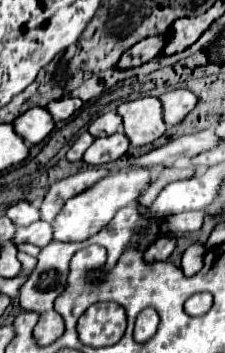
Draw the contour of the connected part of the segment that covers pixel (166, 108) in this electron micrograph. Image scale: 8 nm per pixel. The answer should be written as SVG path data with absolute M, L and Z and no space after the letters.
M174 89L174 91L166 91L160 97L162 103L162 111L164 111L164 123L168 127L180 123L196 105L196 95L188 89Z

